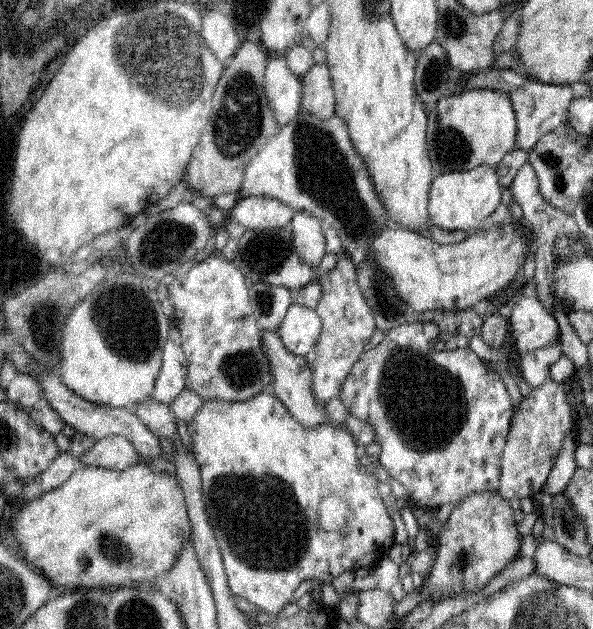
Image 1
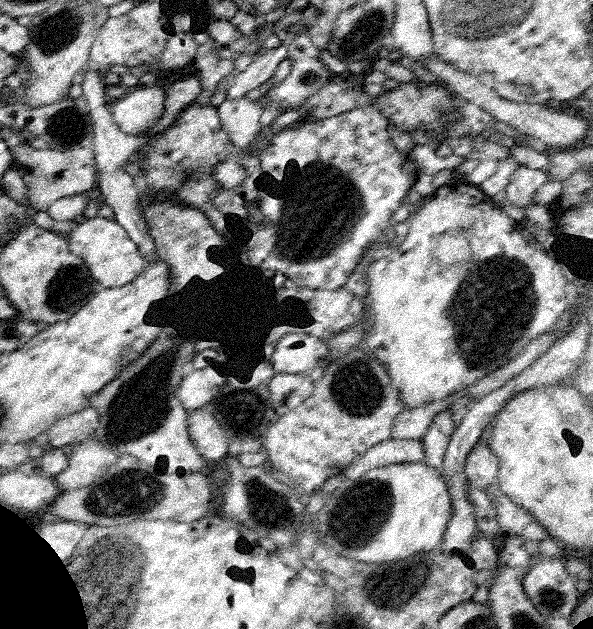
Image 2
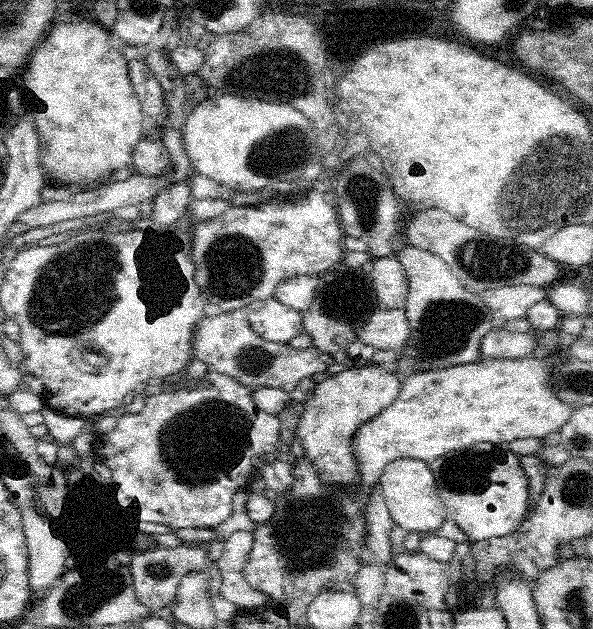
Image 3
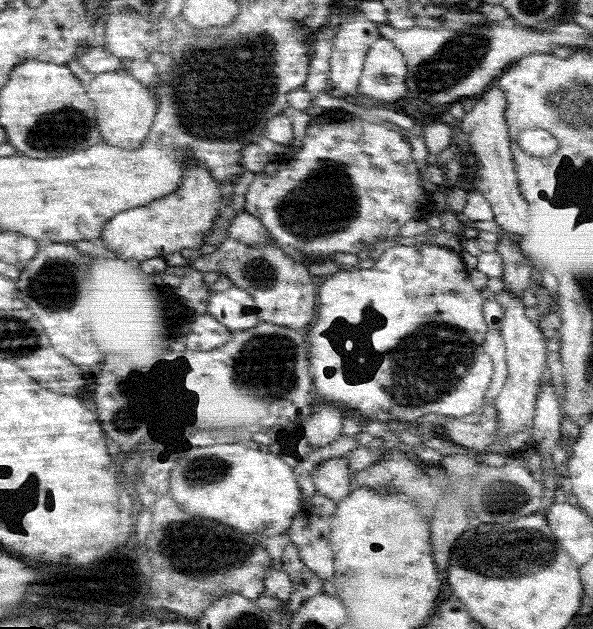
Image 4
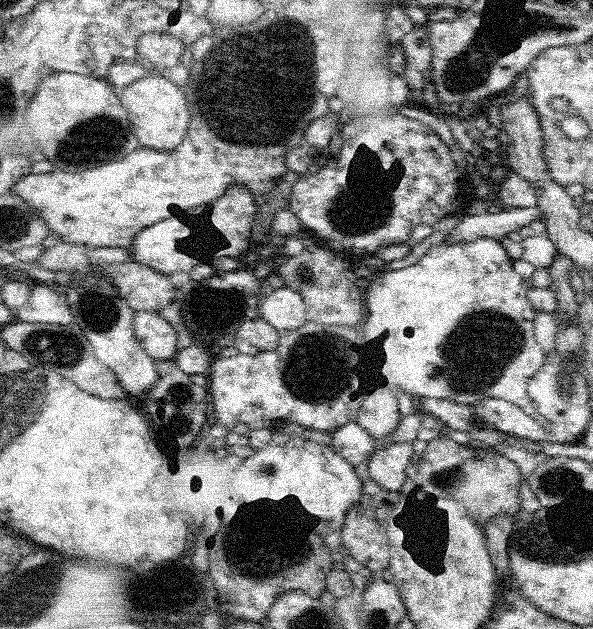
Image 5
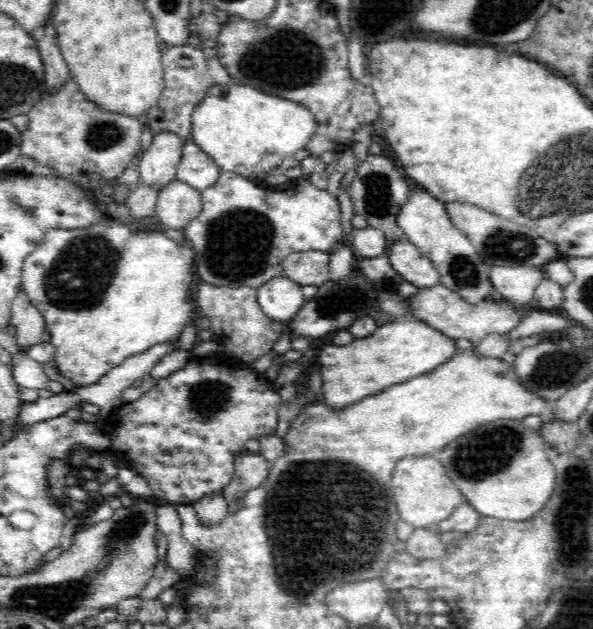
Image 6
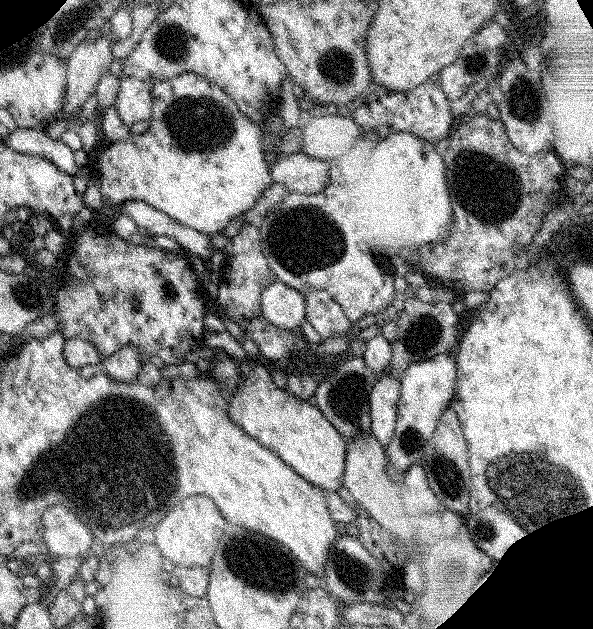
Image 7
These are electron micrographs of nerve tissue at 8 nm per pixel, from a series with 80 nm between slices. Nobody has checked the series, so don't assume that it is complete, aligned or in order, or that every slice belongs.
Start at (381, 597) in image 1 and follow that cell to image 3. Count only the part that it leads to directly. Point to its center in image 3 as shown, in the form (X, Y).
(25, 178)

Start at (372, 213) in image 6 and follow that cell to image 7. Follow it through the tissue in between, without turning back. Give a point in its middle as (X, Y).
(426, 331)

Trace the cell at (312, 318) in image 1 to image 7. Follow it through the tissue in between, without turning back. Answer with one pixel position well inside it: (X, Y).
(284, 307)

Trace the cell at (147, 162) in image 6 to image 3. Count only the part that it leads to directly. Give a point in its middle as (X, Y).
(151, 158)

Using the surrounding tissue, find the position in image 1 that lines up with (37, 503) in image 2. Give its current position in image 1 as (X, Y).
(270, 31)

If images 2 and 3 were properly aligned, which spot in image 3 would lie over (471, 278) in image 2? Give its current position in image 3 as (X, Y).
(87, 321)

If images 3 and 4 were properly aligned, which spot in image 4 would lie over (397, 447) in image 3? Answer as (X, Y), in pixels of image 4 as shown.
(127, 168)

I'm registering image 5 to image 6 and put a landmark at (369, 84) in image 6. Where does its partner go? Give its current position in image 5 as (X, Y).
(183, 514)

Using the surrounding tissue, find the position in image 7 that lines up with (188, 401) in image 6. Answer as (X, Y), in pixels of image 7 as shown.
(152, 280)

